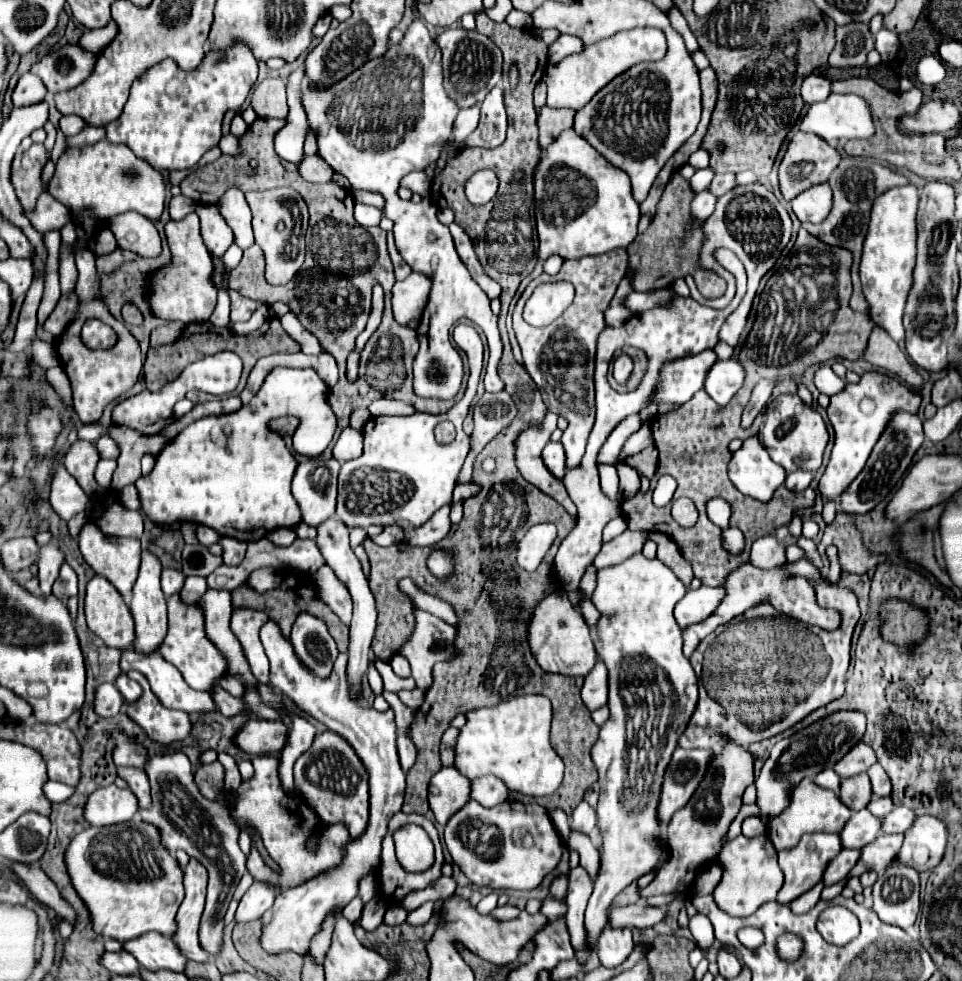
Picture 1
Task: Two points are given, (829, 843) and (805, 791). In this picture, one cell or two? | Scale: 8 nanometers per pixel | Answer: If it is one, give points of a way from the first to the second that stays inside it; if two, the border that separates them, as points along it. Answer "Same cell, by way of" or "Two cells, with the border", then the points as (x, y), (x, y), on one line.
Two cells, with the border (777, 851), (794, 848), (794, 846), (798, 845), (800, 838), (802, 838), (803, 835), (809, 833), (839, 833)

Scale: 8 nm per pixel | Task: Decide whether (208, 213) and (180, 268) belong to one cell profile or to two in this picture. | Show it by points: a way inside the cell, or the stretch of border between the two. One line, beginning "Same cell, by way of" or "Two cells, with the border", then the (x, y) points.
Two cells, with the border (195, 213), (199, 216), (200, 219), (200, 232), (202, 238), (205, 240), (206, 248), (210, 251), (210, 254), (213, 257)

